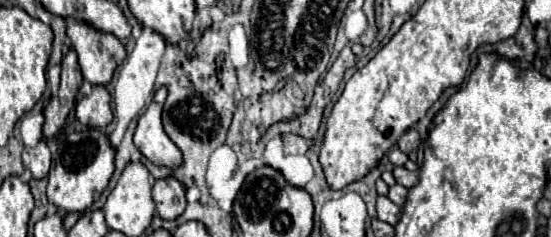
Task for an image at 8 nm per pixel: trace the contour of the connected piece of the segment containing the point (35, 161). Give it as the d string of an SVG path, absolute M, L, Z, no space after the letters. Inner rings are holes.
M41 140L35 148L25 148L23 150L23 166L31 170L33 178L45 178L51 166L51 152L45 144L45 140Z

